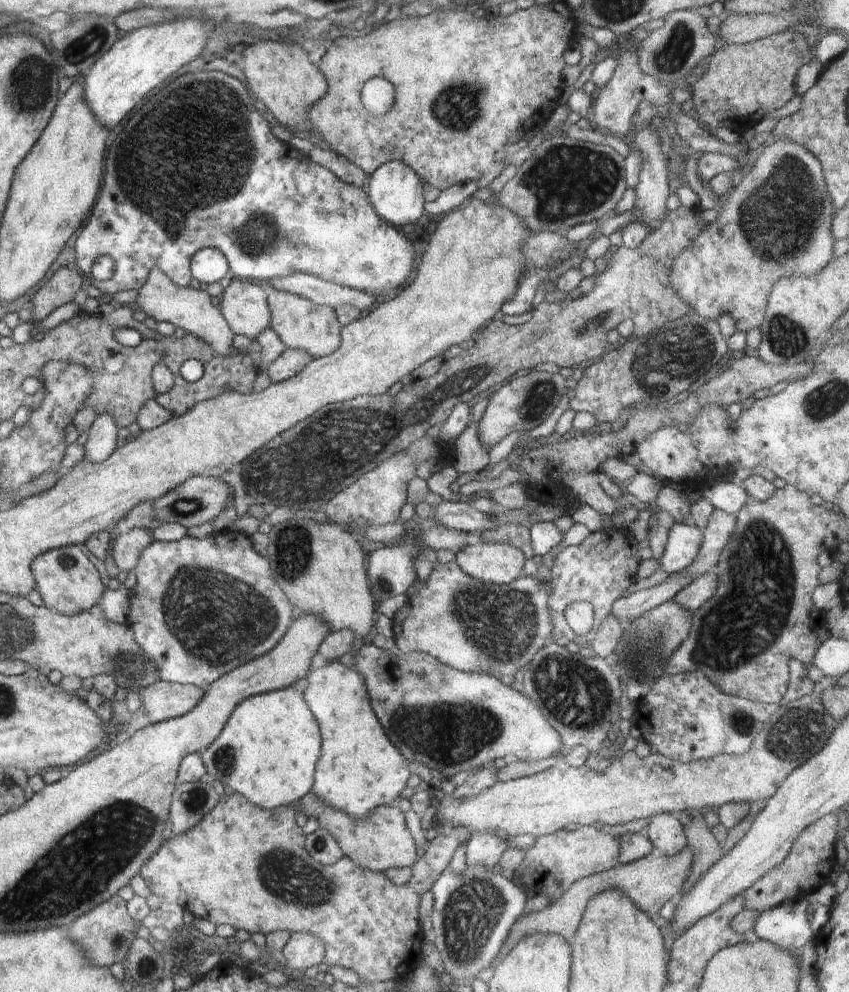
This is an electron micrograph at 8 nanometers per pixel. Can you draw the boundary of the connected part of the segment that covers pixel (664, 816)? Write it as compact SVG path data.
M655 813L644 831L656 853L674 856L686 849L684 829L673 813Z

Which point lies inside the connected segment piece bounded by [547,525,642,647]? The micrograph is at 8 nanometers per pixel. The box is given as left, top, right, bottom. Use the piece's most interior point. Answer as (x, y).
(599, 570)

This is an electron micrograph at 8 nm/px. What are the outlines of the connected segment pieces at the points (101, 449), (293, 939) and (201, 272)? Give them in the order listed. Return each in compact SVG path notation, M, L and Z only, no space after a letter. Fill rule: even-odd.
M110 414L95 416L88 432L88 440L84 444L84 460L100 464L115 451L118 429Z
M308 932L291 933L288 944L282 949L286 959L285 966L292 970L302 970L323 964L326 946L320 938Z
M203 248L194 254L188 273L189 278L194 278L201 283L206 282L206 284L218 282L230 274L224 254L215 248Z

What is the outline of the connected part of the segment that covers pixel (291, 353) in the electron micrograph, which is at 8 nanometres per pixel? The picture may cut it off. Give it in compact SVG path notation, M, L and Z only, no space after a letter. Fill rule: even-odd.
M287 348L269 364L265 372L270 376L272 383L284 382L289 378L294 378L298 372L302 372L310 362L314 362L314 356L310 356L308 352Z

